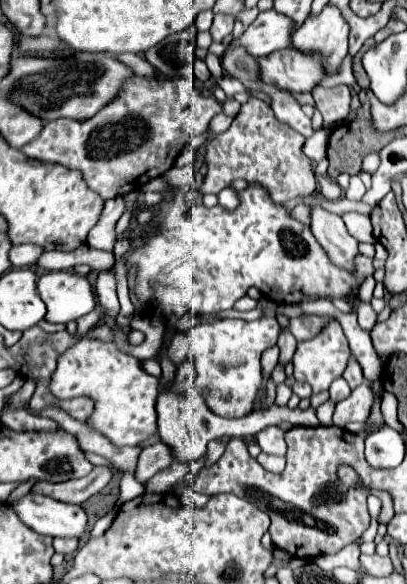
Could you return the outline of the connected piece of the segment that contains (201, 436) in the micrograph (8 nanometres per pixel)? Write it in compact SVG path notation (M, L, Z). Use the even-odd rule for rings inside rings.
M174 381L164 385L164 391L158 395L156 401L156 411L158 411L158 433L160 439L164 443L168 443L174 453L176 453L176 461L190 461L190 459L200 459L206 453L206 443L212 439L218 439L222 435L230 435L230 437L254 437L258 431L270 427L270 425L278 425L280 421L288 421L290 425L304 425L304 427L318 427L320 421L316 417L316 409L308 407L306 411L302 409L288 409L288 407L268 407L256 413L248 413L248 417L236 419L236 421L228 421L222 417L216 417L202 399L192 399L186 393L178 393L174 389Z

